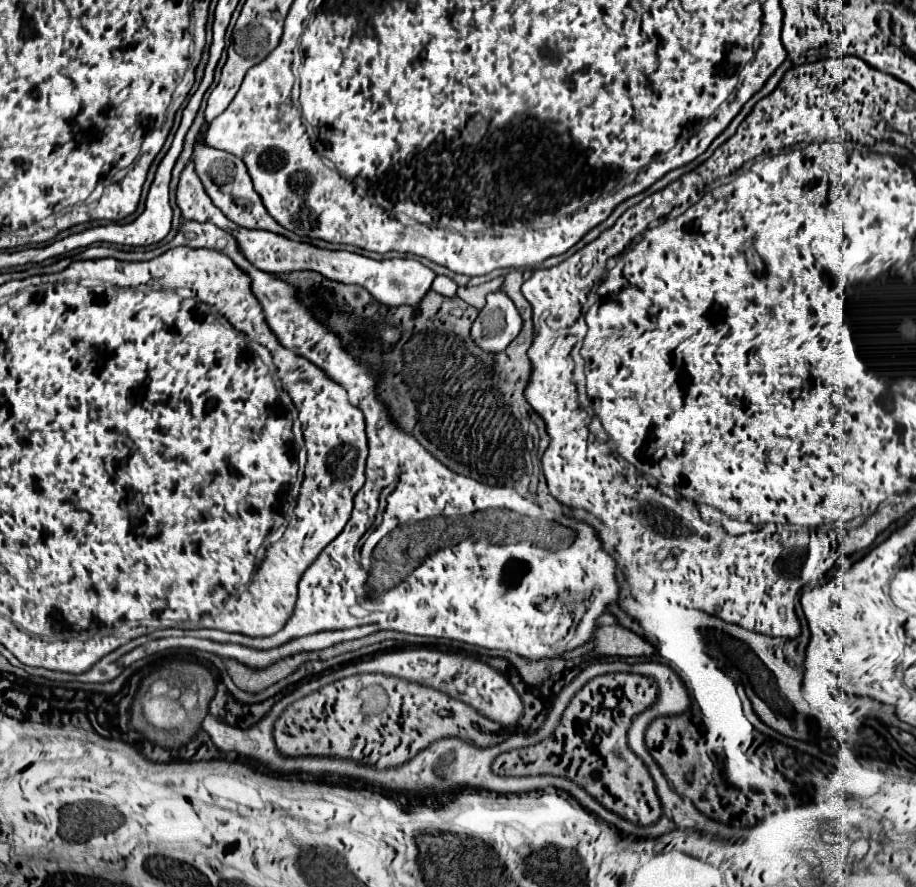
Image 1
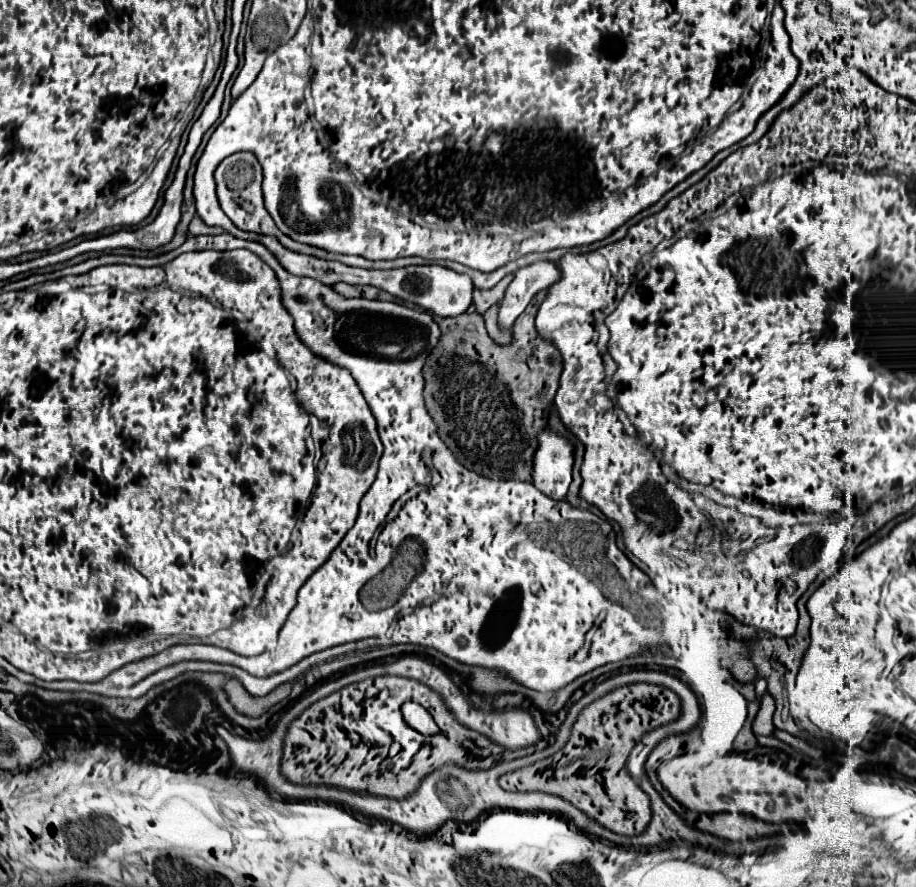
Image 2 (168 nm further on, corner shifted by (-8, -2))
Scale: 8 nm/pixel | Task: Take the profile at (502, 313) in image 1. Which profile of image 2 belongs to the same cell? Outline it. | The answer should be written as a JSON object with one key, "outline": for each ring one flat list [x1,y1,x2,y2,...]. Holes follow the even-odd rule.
{"outline":[[535,262,515,272,513,282,509,284,501,304,499,304,499,328,511,330,517,316,527,308,531,298,539,290,547,290,553,280,559,278,555,262]]}

